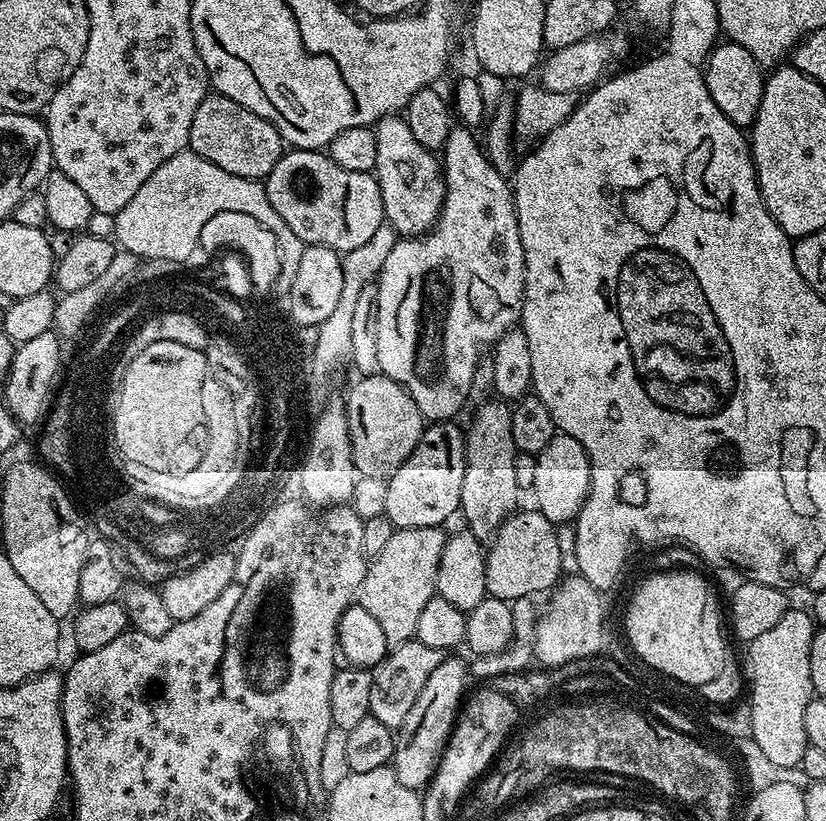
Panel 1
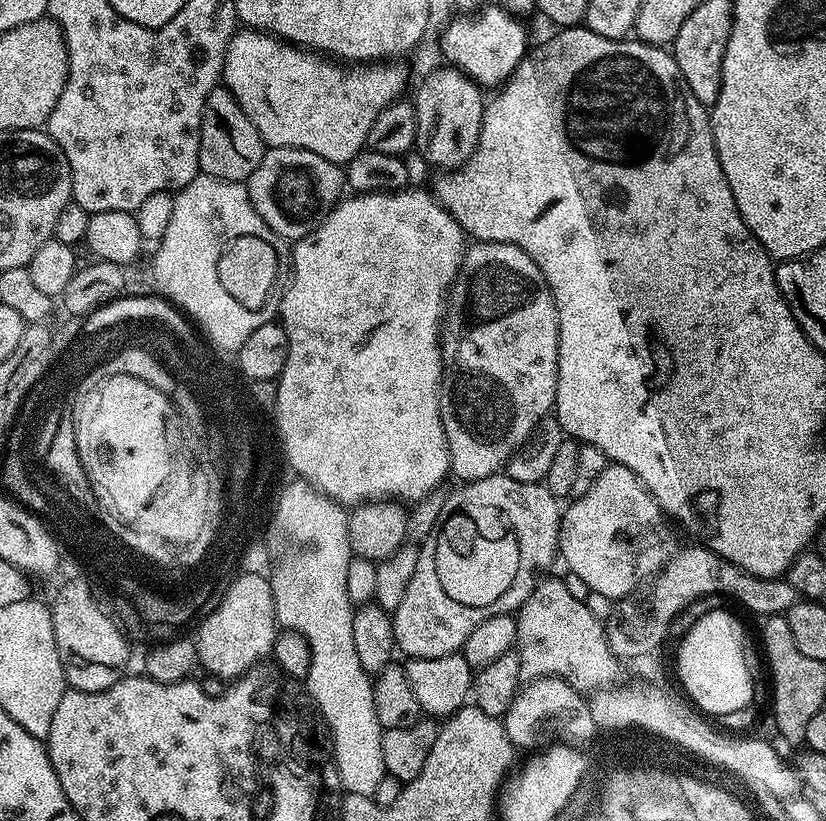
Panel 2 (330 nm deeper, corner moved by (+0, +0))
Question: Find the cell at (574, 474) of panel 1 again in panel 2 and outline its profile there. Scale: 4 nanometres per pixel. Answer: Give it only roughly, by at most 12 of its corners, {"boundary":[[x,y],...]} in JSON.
{"boundary":[[634,470],[563,509],[558,556],[619,602],[678,551]]}

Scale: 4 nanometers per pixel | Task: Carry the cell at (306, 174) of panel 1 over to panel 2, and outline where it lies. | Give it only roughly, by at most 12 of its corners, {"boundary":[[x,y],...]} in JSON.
{"boundary":[[305,148],[265,151],[246,182],[281,241],[340,203],[341,165]]}

